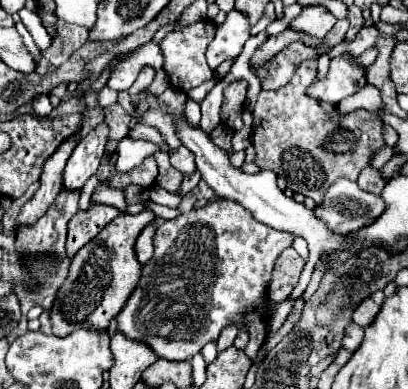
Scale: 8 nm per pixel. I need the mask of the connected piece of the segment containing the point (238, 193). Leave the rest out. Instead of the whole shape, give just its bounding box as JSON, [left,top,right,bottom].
[175,117,367,300]

